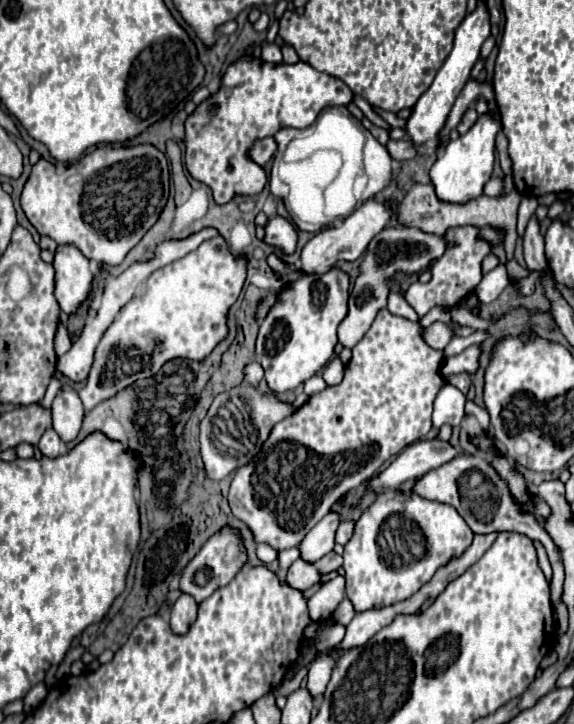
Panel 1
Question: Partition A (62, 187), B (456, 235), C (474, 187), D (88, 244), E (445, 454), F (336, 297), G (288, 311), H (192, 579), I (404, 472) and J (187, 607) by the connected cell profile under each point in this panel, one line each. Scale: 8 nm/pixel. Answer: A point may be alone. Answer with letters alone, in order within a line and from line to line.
A D
B
C
E I
F G
H
J

